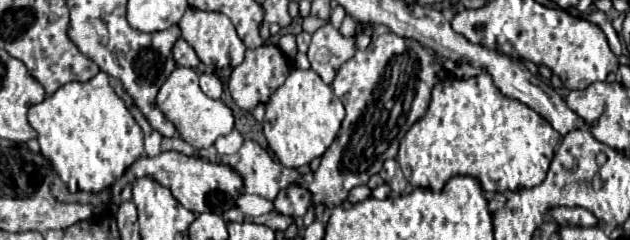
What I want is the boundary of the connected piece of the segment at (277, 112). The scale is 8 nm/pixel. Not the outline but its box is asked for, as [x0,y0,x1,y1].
[263,68,343,168]

